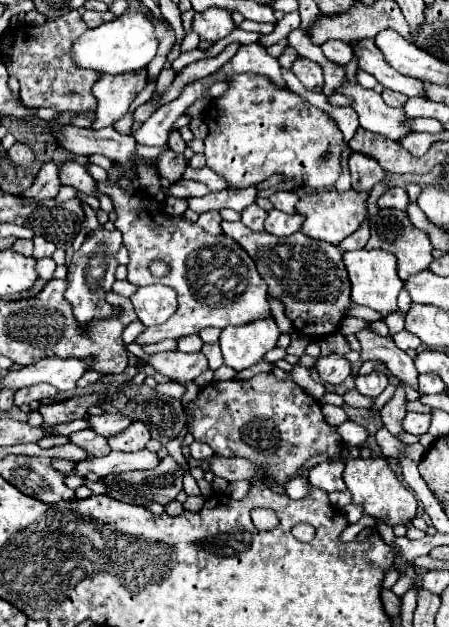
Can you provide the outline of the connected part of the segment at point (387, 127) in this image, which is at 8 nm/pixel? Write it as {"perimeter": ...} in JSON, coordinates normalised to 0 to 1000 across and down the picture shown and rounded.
{"perimeter":[[[766,131],[744,144],[744,150],[762,150],[784,159],[784,172],[797,179],[806,204],[851,214],[869,223],[891,223],[913,211],[913,204],[900,201],[900,195],[909,191],[900,185],[900,175],[860,169],[846,150],[837,150],[833,144],[815,144],[788,131]]]}

